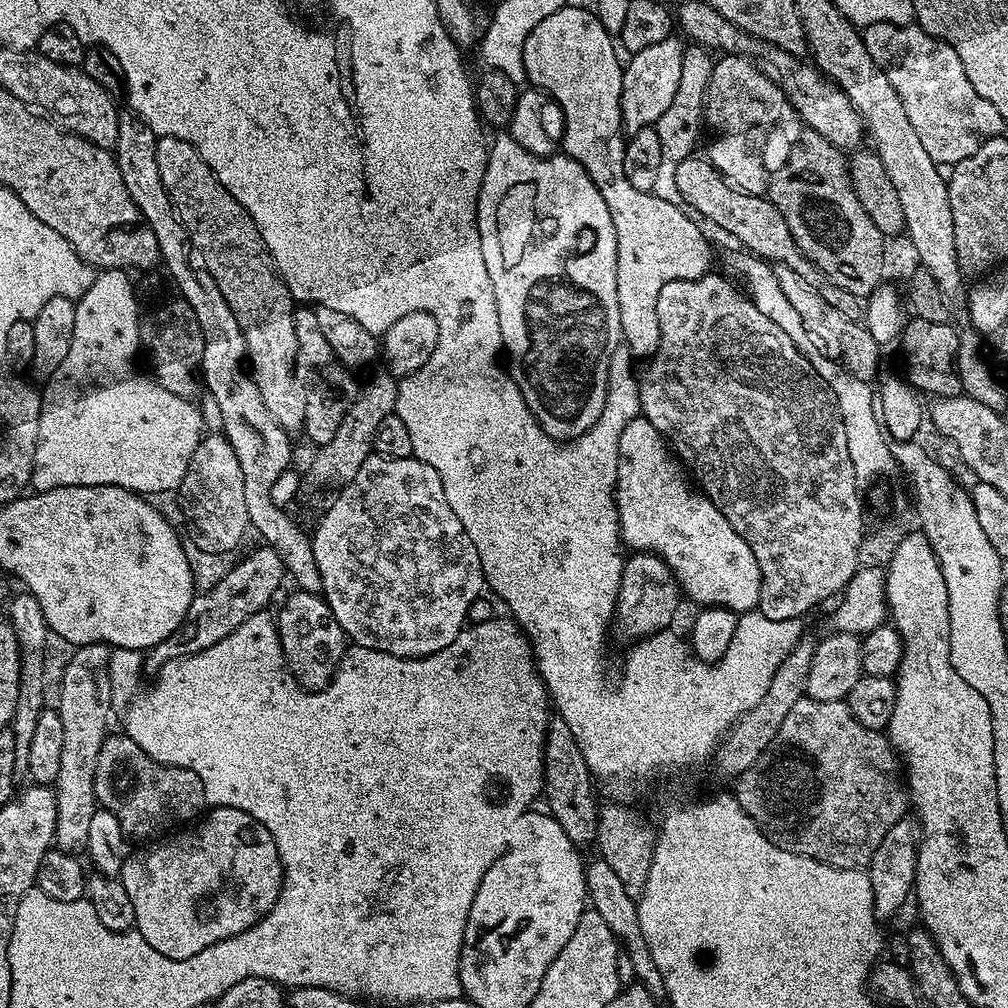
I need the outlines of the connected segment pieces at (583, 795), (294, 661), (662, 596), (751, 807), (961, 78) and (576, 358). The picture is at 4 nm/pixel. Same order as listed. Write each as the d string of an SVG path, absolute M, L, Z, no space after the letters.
M553 719L548 725L548 731L544 733L542 800L548 803L548 815L556 819L562 830L566 830L566 838L578 846L591 845L596 838L598 803L592 793L593 780L592 771L586 766L586 758L582 758L582 750L578 750L574 734L570 734L570 726L566 726L562 719Z
M293 591L293 596L280 608L280 616L275 617L276 629L280 632L280 645L284 651L284 663L287 664L292 677L301 688L319 690L329 684L340 659L344 656L346 637L344 631L338 626L336 619L332 617L332 611L328 608L323 595L315 592Z
M632 552L625 559L618 586L615 627L620 627L621 634L632 636L631 638L652 636L656 632L671 629L672 619L680 608L680 600L682 601L680 584L672 577L670 566L666 566L663 558L655 556L653 552Z
M807 694L798 702L794 702L794 710L790 710L790 714L786 714L778 734L774 734L774 742L770 742L770 746L766 746L766 750L758 758L758 762L754 762L754 766L747 768L741 776L735 777L734 784L736 784L734 795L736 801L740 803L741 810L767 834L768 839L773 840L782 850L790 850L799 856L814 858L818 862L829 864L835 868L867 869L874 850L878 850L878 842L882 842L882 838L886 838L886 830L890 830L890 826L894 826L894 822L905 819L907 812L904 811L909 811L910 808L910 797L905 781L902 779L902 765L898 759L898 753L889 742L887 735L884 732L866 730L866 726L862 726L862 722L858 722L858 718L854 718L854 714L850 714L845 701L811 700Z
M867 24L861 36L870 58L890 78L890 86L898 90L918 139L938 166L951 166L962 162L962 158L970 158L978 146L1005 131L1002 114L970 86L962 58L946 42L926 34L917 24Z
M511 134L503 135L496 141L494 139L491 141L486 174L482 178L482 186L478 194L476 221L482 242L482 262L486 262L486 274L490 274L490 286L494 286L494 302L498 306L500 343L512 381L518 386L526 406L532 411L544 433L555 440L567 442L590 430L590 426L600 423L602 406L606 402L608 389L608 363L614 350L622 343L620 335L622 322L618 318L618 270L616 269L618 238L614 234L614 218L610 218L610 209L606 207L602 194L598 194L598 186L594 186L590 174L586 174L586 170L577 160L567 154L535 156L522 146L518 146L518 142Z

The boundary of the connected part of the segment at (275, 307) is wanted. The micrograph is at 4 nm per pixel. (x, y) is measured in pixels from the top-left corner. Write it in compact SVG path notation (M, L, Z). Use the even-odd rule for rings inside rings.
M161 136L156 142L158 158L158 174L162 174L162 186L166 186L168 197L180 223L184 225L184 233L188 236L188 253L197 268L210 274L214 282L218 282L218 290L222 290L222 298L226 298L226 306L234 310L234 318L238 318L238 326L246 342L247 367L254 386L258 386L258 394L262 394L262 403L266 410L274 414L278 426L289 434L300 434L304 430L306 404L301 385L296 378L296 355L298 354L298 334L296 333L296 317L294 301L287 286L280 278L268 248L262 242L260 231L254 226L250 214L239 202L218 182L218 178L206 166L206 162L198 154L190 142L182 142L182 138Z

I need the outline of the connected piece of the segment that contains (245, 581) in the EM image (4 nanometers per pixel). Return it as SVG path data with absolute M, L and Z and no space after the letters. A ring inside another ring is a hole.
M259 546L249 554L245 560L240 560L213 588L208 588L204 593L193 595L190 610L186 610L186 618L182 618L182 626L170 634L158 646L147 649L146 668L149 673L155 674L169 664L172 660L179 660L190 656L194 652L205 652L214 642L222 642L226 634L234 634L246 618L265 611L268 603L276 596L280 583L286 580L282 558L273 548Z

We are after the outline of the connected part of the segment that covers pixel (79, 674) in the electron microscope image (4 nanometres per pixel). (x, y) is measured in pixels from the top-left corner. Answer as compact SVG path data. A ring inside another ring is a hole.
M81 644L66 666L59 690L58 711L62 718L62 767L54 785L56 793L55 847L62 852L80 854L87 849L90 818L94 818L98 801L98 765L100 751L109 735L108 715L113 715L110 680L111 651L106 644Z

